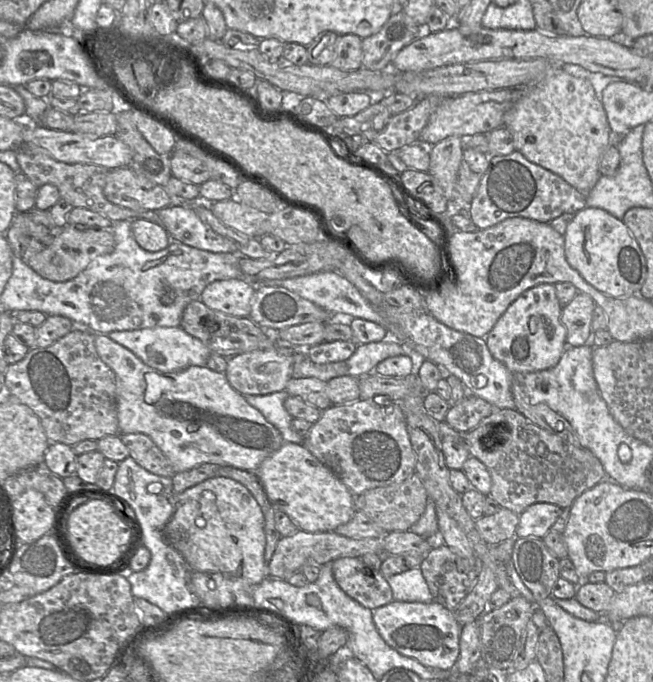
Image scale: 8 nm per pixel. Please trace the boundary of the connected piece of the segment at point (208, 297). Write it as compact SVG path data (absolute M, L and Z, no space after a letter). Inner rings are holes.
M249 279L216 280L203 290L200 300L209 308L235 317L249 317L256 285Z

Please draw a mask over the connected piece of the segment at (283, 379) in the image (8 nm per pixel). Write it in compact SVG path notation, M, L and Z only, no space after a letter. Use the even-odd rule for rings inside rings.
M276 349L254 350L227 359L225 376L230 385L243 396L265 395L286 389L293 376L295 356L280 354Z

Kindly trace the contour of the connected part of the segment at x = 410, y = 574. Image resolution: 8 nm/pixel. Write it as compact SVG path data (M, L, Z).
M419 567L395 574L386 579L392 589L393 600L429 603L433 601Z

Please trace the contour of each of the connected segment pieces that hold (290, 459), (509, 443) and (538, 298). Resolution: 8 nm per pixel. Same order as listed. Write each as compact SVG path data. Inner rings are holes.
M284 442L255 471L274 510L285 512L306 532L334 531L356 512L355 496L340 478L302 444Z
M496 409L490 416L482 419L470 431L460 432L451 428L445 421L438 422L441 436L452 436L461 441L468 449L470 456L482 462L491 476L489 497L493 498L502 508L520 515L527 507L536 503L551 503L561 509L569 509L574 500L586 490L607 478L607 474L599 459L581 445L572 445L562 437L551 434L526 419L516 409ZM492 427L500 427L500 443L488 448L488 440L494 439L489 432Z
M539 284L523 292L485 337L491 355L512 372L538 372L555 367L561 359L566 345L567 330L560 321L562 307L556 295L554 284Z

